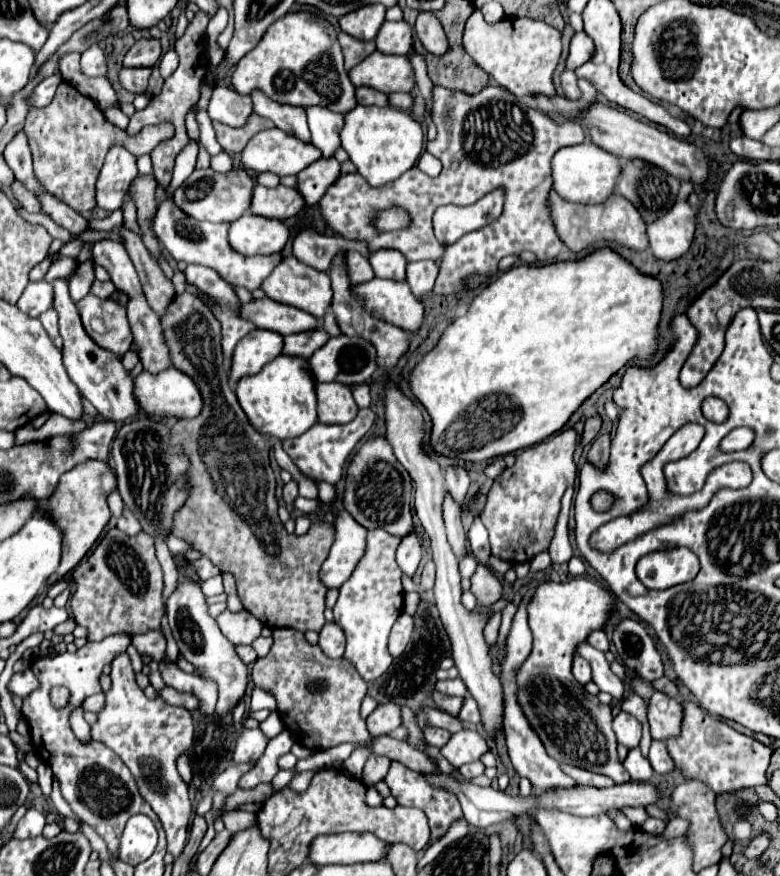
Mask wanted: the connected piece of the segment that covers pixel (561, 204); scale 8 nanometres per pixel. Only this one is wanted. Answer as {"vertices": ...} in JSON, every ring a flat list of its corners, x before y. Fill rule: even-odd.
{"vertices":[[551,192,551,216,557,228,557,234,565,242,567,248,573,252,591,252,595,248,609,246,609,242,617,242,621,246,627,246,631,250,645,250,647,248,647,232,645,232,645,222,641,220,641,214,629,200,623,196,609,196,603,204,597,206,585,206,585,204,575,204,559,198,555,192]]}

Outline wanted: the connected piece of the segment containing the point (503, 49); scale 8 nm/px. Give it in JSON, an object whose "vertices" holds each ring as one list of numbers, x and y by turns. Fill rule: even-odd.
{"vertices":[[475,10,463,36,465,52,481,66,499,86,507,88,517,98,531,98,537,94,555,96,553,72,561,56,561,32,553,26,531,18,505,18,497,24,487,24,479,10]]}

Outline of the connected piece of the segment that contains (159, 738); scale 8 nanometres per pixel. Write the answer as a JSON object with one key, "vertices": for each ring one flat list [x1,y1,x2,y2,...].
{"vertices":[[127,652,113,658,111,688,105,692,105,706,91,726,95,742,111,748,133,774,141,796,151,804,167,834,167,852,179,858,187,844,187,826,191,818,187,784,177,772,177,758,191,748,193,716,189,710,165,704,159,695,150,700,135,682,135,672]]}

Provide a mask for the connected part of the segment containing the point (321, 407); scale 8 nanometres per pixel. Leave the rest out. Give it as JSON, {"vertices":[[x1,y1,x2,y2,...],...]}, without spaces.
{"vertices":[[329,382,317,384,317,422,321,424,347,424,357,416,357,404,353,400,351,388]]}

